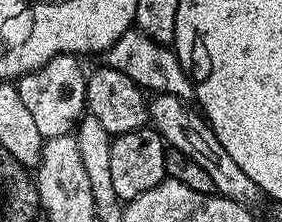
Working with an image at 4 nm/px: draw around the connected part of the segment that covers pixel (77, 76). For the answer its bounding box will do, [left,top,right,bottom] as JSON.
[18,53,87,139]

